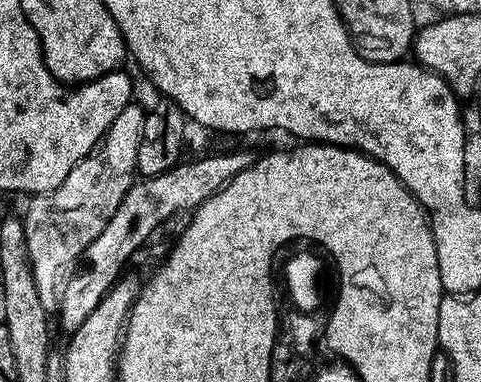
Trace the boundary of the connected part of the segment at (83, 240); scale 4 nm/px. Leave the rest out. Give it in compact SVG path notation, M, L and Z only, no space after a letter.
M131 101L124 109L120 109L120 117L112 121L105 139L90 152L84 161L60 181L60 185L51 191L45 191L33 196L26 207L23 225L26 230L26 240L28 241L28 257L32 265L32 277L36 281L36 293L40 293L40 302L44 304L47 313L54 313L58 310L58 303L62 299L62 288L66 286L66 280L70 278L72 272L79 266L80 260L86 255L88 245L100 237L100 232L104 230L104 225L112 221L112 213L120 209L128 189L136 182L138 175L138 150L140 149L140 137L144 129L146 111L137 107L137 102Z

